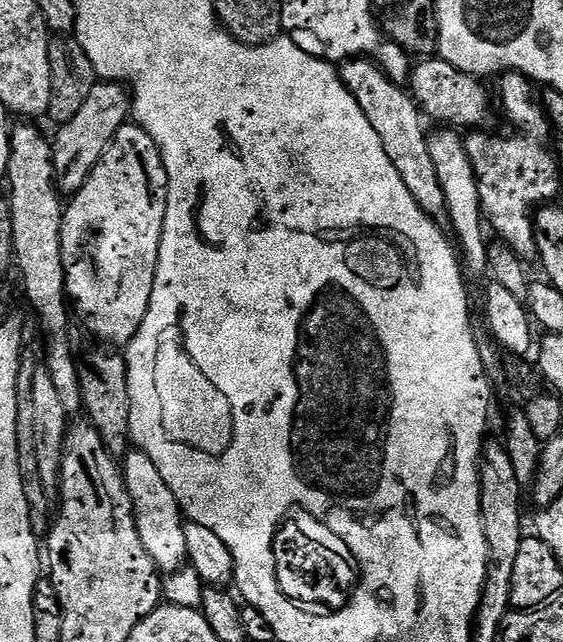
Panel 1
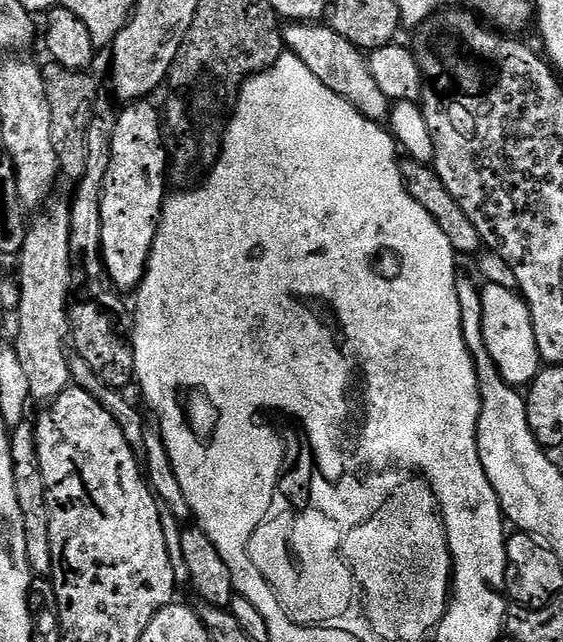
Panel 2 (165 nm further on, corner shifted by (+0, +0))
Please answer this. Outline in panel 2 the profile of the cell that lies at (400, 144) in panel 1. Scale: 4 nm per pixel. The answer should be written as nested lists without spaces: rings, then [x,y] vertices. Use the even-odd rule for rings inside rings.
[[[295,21],[285,25],[282,31],[285,47],[302,58],[302,62],[324,86],[334,90],[343,100],[348,100],[368,120],[381,123],[391,113],[392,102],[378,87],[363,49],[320,22]]]

